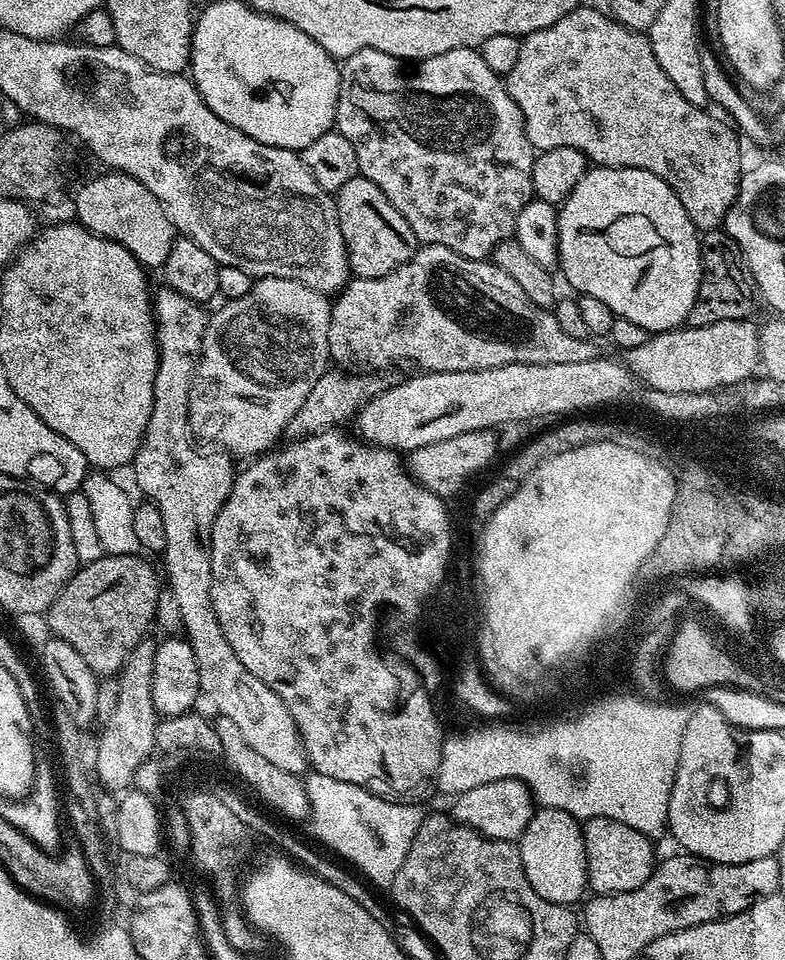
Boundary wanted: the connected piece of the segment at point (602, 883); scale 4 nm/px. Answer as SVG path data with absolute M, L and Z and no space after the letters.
M589 816L583 821L584 845L586 846L586 866L588 867L588 888L593 893L609 896L622 894L626 890L638 890L646 878L650 878L653 868L658 863L658 855L652 849L653 837L626 826L626 822Z

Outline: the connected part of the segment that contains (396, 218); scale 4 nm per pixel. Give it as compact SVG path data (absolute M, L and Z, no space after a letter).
M365 176L350 178L346 186L342 186L334 194L338 226L342 230L342 238L348 255L348 267L356 278L382 278L398 266L402 266L416 253L418 241L414 230L410 230L410 222L394 210L390 198L374 186Z

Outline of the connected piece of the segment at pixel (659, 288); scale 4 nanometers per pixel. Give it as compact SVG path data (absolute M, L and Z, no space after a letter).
M599 166L589 167L584 177L574 186L574 190L564 199L558 208L558 254L560 262L559 271L564 271L568 284L573 288L573 293L580 296L593 296L601 302L606 302L615 316L626 318L630 322L638 322L649 334L668 332L671 328L681 327L687 321L690 310L696 301L698 286L700 285L700 274L702 265L700 263L700 246L702 243L701 233L690 222L690 214L686 214L686 206L678 202L678 194L658 178L658 174L650 174L650 170L638 170L637 168L601 168Z

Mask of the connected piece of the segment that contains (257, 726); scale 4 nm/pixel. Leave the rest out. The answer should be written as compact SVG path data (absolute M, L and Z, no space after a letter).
M160 286L154 292L154 315L156 317L156 345L160 348L158 374L154 378L154 410L150 414L150 422L146 422L146 434L140 443L140 449L132 459L130 471L136 475L136 484L145 501L162 514L162 523L166 526L166 546L162 553L164 559L163 575L166 577L166 588L170 591L170 598L178 606L180 628L183 639L190 642L190 650L194 650L194 658L198 662L198 682L200 691L217 709L219 715L230 718L238 726L242 738L266 762L278 766L278 770L286 770L290 774L300 776L309 771L310 765L304 747L300 744L300 732L296 729L294 718L290 710L286 710L286 702L266 686L242 662L238 654L226 642L226 634L222 634L222 626L218 626L218 614L214 614L212 601L212 567L210 566L210 550L212 549L212 527L214 518L218 518L218 510L226 502L232 489L234 479L233 457L223 450L208 450L199 452L196 449L197 441L192 434L192 427L188 421L188 407L190 406L190 390L192 378L196 375L196 366L200 362L202 338L204 328L208 325L208 316L201 305L194 303L190 298L182 298L182 294L173 288Z

